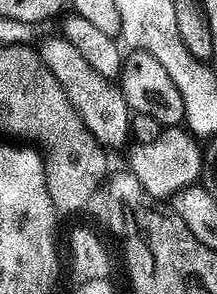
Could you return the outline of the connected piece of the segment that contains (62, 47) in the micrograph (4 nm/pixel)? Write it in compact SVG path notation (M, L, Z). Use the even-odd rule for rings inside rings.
M62 35L55 37L43 37L37 42L39 58L53 71L53 79L61 83L61 91L69 95L69 103L81 115L81 123L91 134L95 136L100 145L111 151L119 151L123 144L126 146L131 132L131 110L127 107L127 101L119 90L118 84L112 78L100 75L69 39Z

